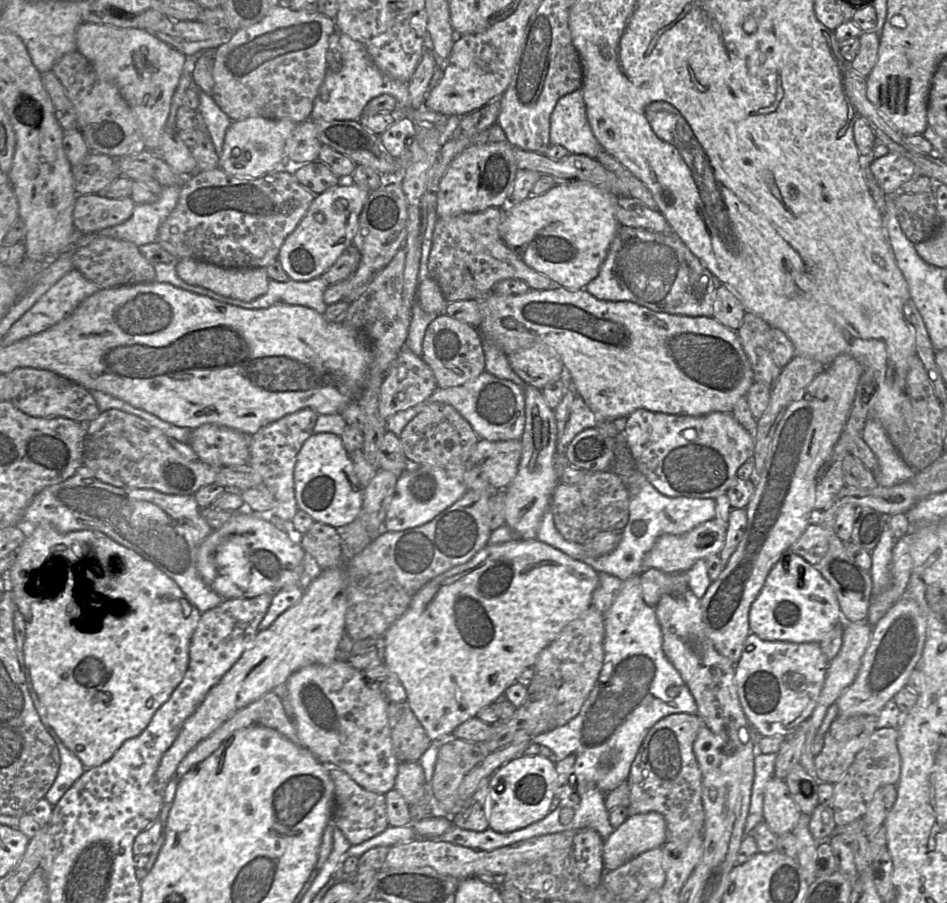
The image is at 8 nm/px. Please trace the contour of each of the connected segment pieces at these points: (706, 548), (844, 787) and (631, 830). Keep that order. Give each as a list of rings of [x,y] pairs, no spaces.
[[[713,519],[682,535],[664,534],[657,539],[643,558],[643,570],[657,569],[665,573],[686,573],[696,561],[720,553],[725,542],[726,530],[726,525]]]
[[[876,728],[866,746],[860,750],[847,772],[834,785],[832,810],[837,826],[849,824],[866,813],[875,793],[884,785],[897,784],[901,777],[901,755],[897,728]]]
[[[658,812],[629,816],[605,839],[603,865],[611,871],[645,851],[662,848],[667,841],[667,824]]]

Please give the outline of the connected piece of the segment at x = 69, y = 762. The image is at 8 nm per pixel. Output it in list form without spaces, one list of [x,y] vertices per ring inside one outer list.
[[[40,718],[45,730],[53,738],[60,756],[60,765],[56,778],[45,795],[45,799],[54,806],[65,794],[65,792],[82,776],[85,772],[84,765],[82,762],[65,747],[59,738],[54,738],[46,728],[44,722]]]

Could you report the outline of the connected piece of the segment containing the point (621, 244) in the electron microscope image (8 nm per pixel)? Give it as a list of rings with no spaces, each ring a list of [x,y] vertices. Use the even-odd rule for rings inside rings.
[[[619,225],[600,272],[585,289],[604,301],[628,301],[655,312],[711,317],[719,281],[675,233]]]

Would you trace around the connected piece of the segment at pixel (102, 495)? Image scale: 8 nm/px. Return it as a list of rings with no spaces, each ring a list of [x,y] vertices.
[[[84,465],[66,480],[43,489],[25,510],[19,526],[27,530],[50,525],[60,532],[94,530],[102,532],[153,563],[171,578],[201,613],[225,599],[202,579],[197,568],[198,551],[212,532],[194,495],[164,494],[152,489],[127,489],[98,480]]]

